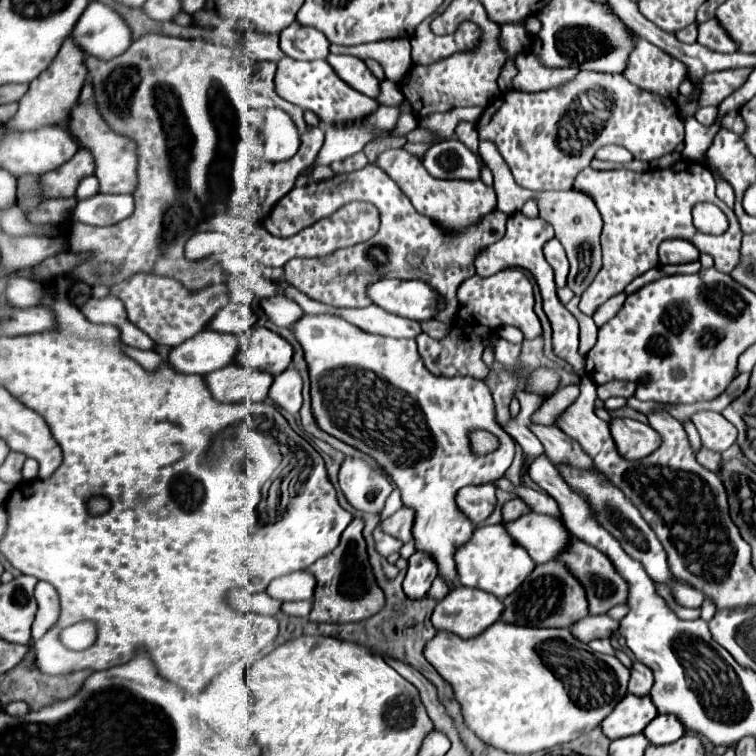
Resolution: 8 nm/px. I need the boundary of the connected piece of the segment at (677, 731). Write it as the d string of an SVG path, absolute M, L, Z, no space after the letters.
M663 714L657 716L657 720L653 720L653 724L649 724L649 728L645 728L643 732L651 744L673 744L675 740L679 740L685 734L683 724L673 716L673 714Z

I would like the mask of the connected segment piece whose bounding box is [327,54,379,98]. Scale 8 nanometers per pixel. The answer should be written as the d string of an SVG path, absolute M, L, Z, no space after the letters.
M329 54L327 62L333 66L337 76L343 82L347 82L351 88L355 88L357 92L361 92L361 94L365 94L369 98L375 98L379 94L377 78L369 72L369 68L365 66L365 62L361 58Z

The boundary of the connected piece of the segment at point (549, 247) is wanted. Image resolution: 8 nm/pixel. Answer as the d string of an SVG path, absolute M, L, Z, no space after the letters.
M557 238L549 240L545 244L545 254L547 254L547 262L555 270L555 283L557 288L564 287L565 280L567 280L567 272L569 272L569 262L567 262L567 256L565 256L565 250L563 250L561 242Z

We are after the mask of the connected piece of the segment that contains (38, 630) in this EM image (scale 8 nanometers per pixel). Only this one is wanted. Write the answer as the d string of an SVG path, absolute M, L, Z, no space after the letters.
M49 582L37 584L35 600L39 604L39 612L37 612L37 618L33 622L33 640L39 640L57 622L59 600L57 600L55 588Z

